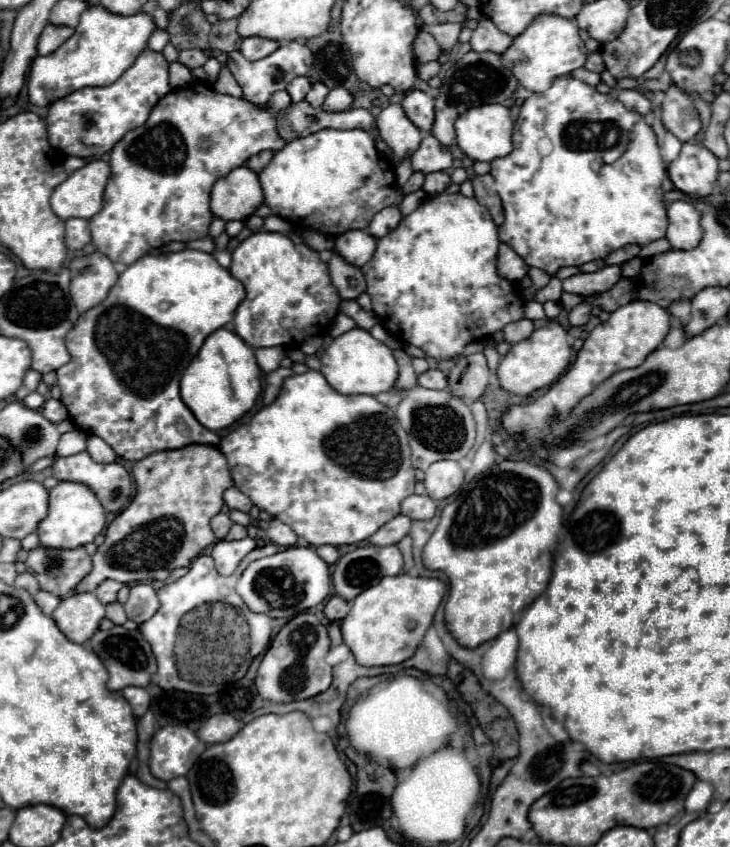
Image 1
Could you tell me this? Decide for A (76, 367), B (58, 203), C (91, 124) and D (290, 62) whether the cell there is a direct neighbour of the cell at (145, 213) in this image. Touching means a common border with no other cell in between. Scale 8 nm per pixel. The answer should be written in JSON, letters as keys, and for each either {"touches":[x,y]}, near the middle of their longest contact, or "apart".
{"A":{"touches":[135,260]},"B":{"touches":[104,190]},"C":{"touches":[141,124]},"D":{"touches":[254,104]}}

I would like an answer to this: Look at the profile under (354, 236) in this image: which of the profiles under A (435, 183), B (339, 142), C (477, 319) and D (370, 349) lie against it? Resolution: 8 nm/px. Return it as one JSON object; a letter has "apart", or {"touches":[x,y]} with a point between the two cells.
{"A":"apart","B":{"touches":[350,229]},"C":{"touches":[372,253]},"D":"apart"}

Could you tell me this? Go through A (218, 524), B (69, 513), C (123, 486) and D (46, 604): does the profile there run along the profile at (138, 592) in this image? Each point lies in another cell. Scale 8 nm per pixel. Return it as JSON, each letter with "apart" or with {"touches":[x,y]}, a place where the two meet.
{"A":"apart","B":"apart","C":"apart","D":"apart"}

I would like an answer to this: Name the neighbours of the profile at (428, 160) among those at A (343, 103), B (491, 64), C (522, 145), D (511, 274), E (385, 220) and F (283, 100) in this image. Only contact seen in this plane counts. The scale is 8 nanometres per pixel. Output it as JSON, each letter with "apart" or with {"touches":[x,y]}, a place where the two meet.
{"A":"apart","B":{"touches":[438,140]},"C":"apart","D":"apart","E":"apart","F":"apart"}

